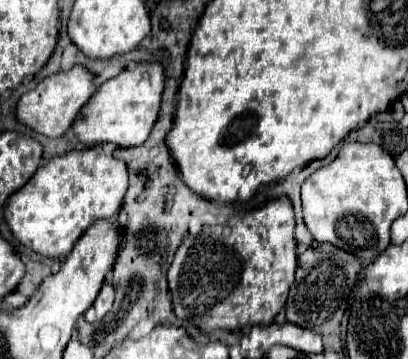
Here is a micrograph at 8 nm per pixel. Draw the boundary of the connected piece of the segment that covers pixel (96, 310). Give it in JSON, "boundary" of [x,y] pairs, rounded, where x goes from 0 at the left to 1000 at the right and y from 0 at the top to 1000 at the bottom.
{"boundary":[[[255,788],[235,838],[225,844],[225,855],[206,872],[211,894],[216,900],[230,900],[230,894],[245,894],[270,861],[275,861],[275,844],[279,844],[279,799],[270,788]]]}

